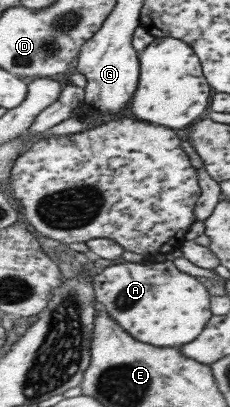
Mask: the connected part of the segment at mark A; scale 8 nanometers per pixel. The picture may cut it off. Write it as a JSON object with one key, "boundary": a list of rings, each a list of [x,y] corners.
{"boundary":[[[170,257],[160,263],[124,262],[108,264],[98,275],[94,276],[96,300],[121,326],[125,326],[141,342],[181,348],[196,340],[203,333],[209,320],[213,318],[211,310],[212,296],[205,284],[195,276],[181,272]]]}

